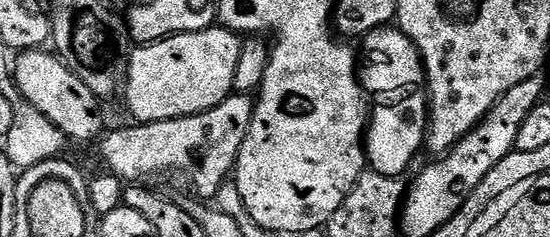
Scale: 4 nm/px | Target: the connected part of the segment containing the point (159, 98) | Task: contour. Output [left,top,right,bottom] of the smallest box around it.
[123,27,242,123]

